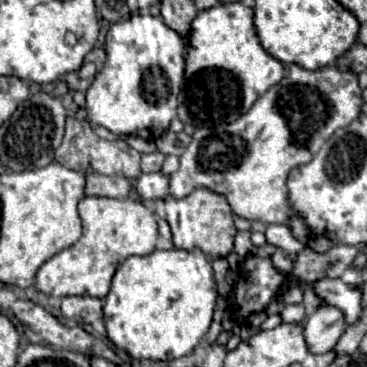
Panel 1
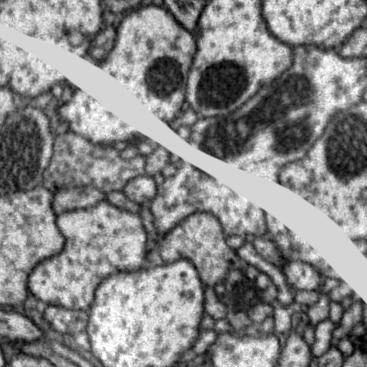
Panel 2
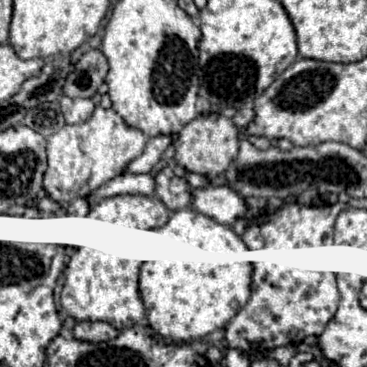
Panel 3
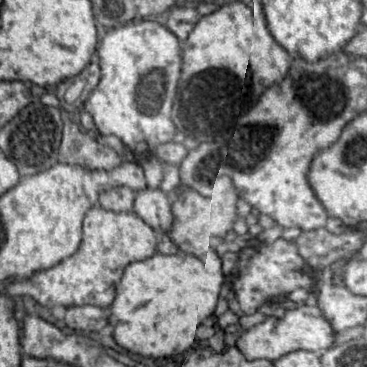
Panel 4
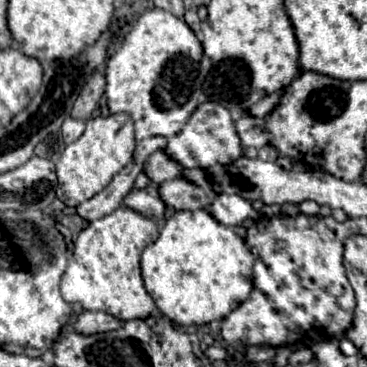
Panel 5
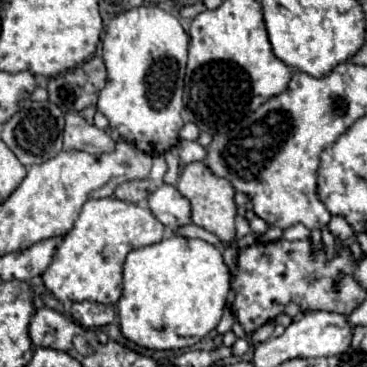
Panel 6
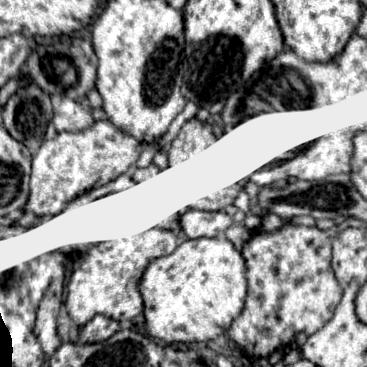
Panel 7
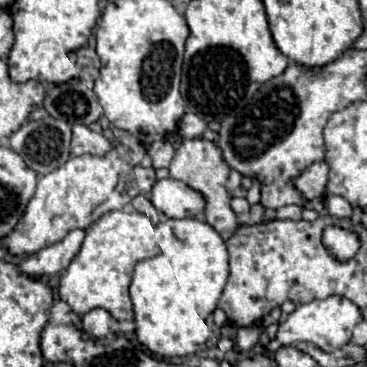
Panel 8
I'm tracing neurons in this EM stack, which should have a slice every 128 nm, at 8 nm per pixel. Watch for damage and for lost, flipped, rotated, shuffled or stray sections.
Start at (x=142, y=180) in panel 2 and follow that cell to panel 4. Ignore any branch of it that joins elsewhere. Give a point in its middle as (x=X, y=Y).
(x=153, y=207)

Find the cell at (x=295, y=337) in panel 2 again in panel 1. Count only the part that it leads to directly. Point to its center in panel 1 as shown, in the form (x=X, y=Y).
(x=322, y=331)

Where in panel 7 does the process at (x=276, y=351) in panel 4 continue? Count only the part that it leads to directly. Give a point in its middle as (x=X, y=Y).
(x=343, y=348)

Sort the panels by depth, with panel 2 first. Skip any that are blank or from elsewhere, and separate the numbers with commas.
2, 1, 4, 6, 8, 7, 3, 5

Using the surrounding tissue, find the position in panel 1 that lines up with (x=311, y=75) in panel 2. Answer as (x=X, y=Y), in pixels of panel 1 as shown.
(x=299, y=91)

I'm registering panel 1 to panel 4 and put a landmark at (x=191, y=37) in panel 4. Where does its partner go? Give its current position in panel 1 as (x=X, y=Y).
(x=193, y=30)

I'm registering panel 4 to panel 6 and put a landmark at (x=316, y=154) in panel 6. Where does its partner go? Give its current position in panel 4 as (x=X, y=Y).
(x=321, y=149)

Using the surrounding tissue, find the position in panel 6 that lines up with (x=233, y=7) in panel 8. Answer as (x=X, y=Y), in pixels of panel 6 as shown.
(x=239, y=18)

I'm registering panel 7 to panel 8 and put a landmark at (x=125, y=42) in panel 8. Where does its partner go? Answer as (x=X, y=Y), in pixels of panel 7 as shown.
(x=125, y=42)

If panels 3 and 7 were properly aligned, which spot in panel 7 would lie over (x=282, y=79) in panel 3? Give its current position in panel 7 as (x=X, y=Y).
(x=268, y=69)

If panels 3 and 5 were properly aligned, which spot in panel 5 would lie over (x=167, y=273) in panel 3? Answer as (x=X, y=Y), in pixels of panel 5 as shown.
(x=163, y=264)

